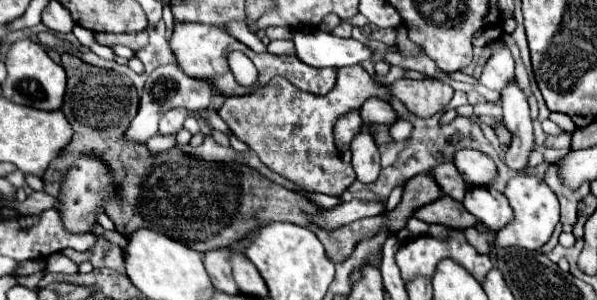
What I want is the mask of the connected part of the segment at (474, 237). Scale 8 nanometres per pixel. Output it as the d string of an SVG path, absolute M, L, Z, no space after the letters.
M467 227L463 233L465 233L467 241L469 241L479 253L489 253L491 243L493 243L493 233L489 233L489 235L481 235L481 233L479 233L477 229L473 229L473 227Z

